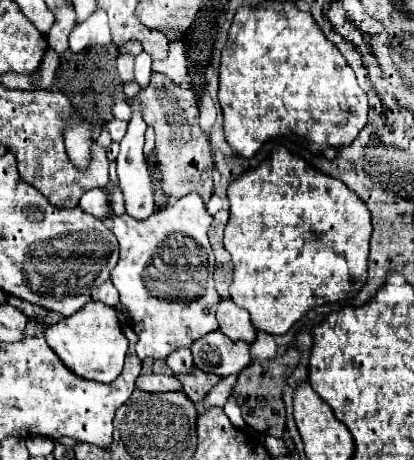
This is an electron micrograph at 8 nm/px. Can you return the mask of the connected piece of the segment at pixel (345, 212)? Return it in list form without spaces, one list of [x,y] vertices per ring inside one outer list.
[[[278,144],[260,166],[242,172],[228,184],[228,200],[230,220],[224,228],[224,248],[232,254],[234,264],[230,296],[240,308],[248,310],[256,330],[286,334],[310,308],[346,300],[366,282],[368,242],[372,234],[372,214],[366,202],[356,198],[344,182],[322,174],[302,156]]]

